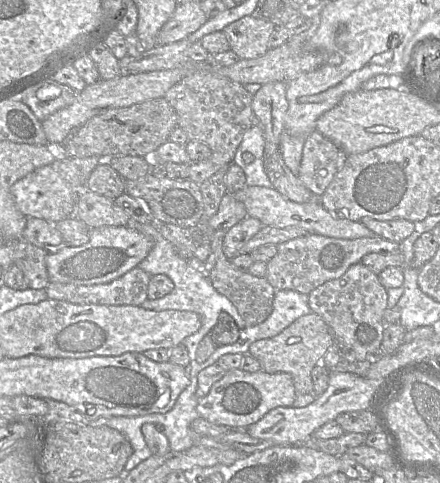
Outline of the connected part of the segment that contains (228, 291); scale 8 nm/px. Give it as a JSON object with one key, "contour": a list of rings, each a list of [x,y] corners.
{"contour":[[[225,230],[214,232],[211,249],[216,255],[216,264],[208,273],[208,277],[213,287],[232,302],[248,326],[259,325],[269,317],[273,310],[276,289],[268,282],[266,277],[256,277],[248,271],[238,269],[232,260],[226,257],[223,251],[226,232]]]}

